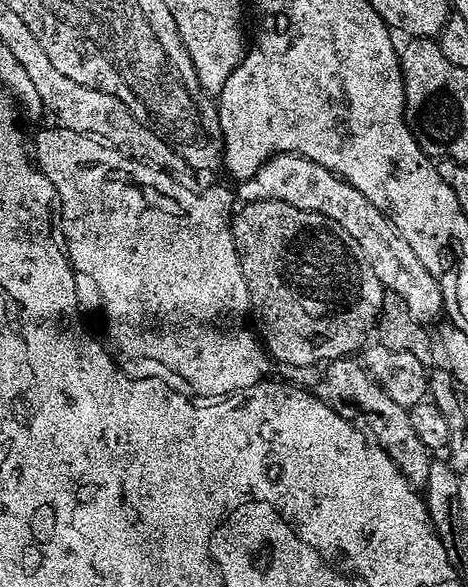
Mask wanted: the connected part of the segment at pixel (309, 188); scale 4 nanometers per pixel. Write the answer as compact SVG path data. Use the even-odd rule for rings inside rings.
M281 152L260 166L259 172L255 176L238 181L237 187L239 187L239 192L237 188L238 199L240 196L240 201L243 202L257 202L258 200L289 202L289 206L297 206L297 210L309 210L317 214L325 214L325 218L333 218L333 222L337 222L337 226L341 226L341 230L345 230L345 234L349 234L349 238L353 238L353 242L365 258L369 270L373 270L379 283L386 291L397 294L397 298L401 298L401 302L405 302L405 306L409 306L409 314L413 314L413 318L417 318L425 326L430 325L430 320L438 321L440 319L438 316L441 316L443 312L441 288L437 286L433 274L429 274L429 270L425 270L425 266L421 266L421 261L417 258L417 254L413 254L409 242L405 242L405 238L401 238L393 221L384 212L377 210L377 206L373 206L373 202L369 202L369 198L365 198L365 194L361 194L361 190L349 186L349 182L345 182L325 166L304 156L296 156L293 152Z

